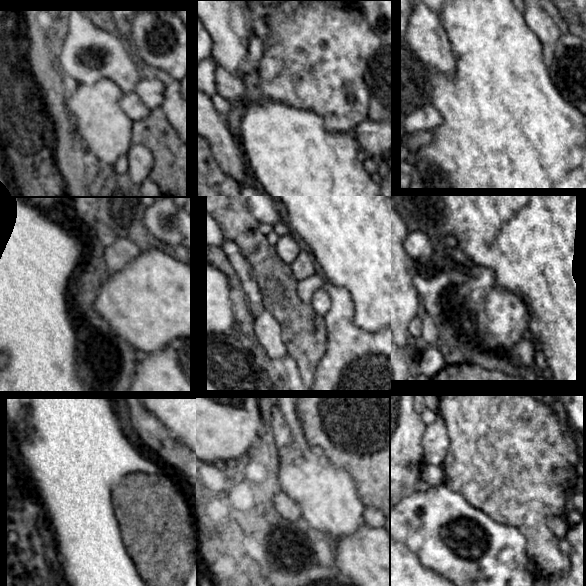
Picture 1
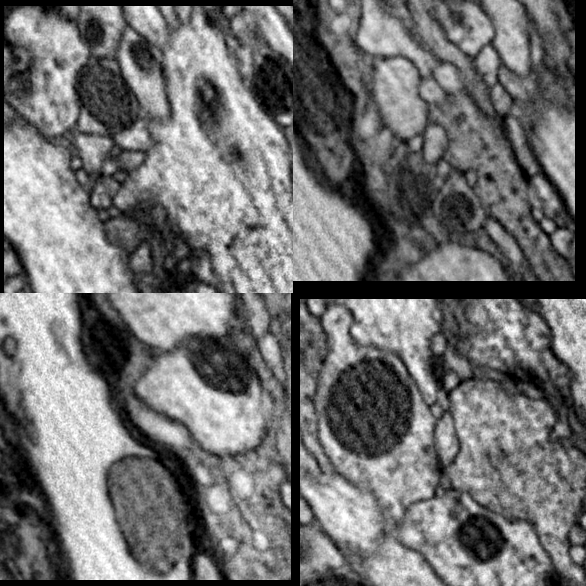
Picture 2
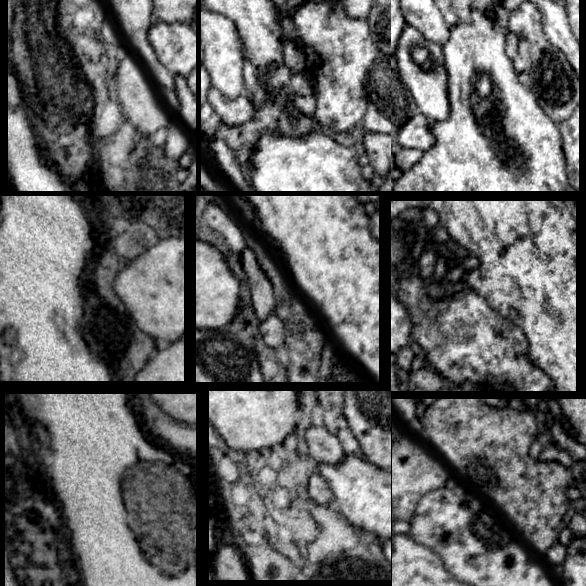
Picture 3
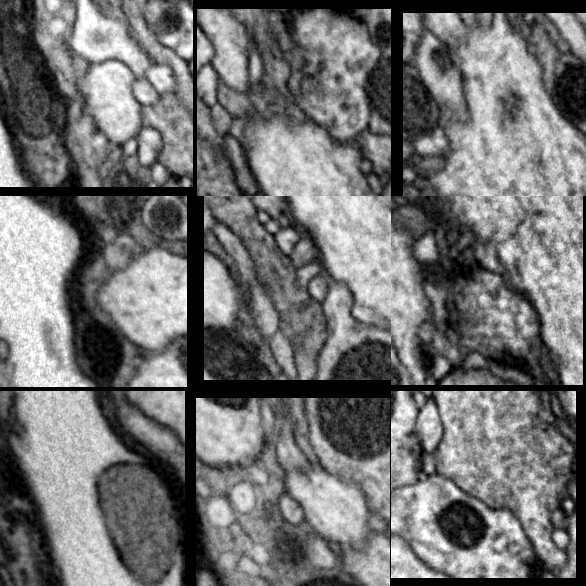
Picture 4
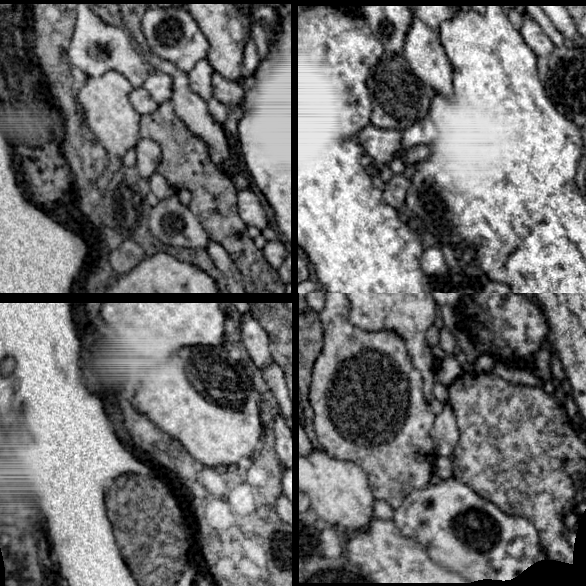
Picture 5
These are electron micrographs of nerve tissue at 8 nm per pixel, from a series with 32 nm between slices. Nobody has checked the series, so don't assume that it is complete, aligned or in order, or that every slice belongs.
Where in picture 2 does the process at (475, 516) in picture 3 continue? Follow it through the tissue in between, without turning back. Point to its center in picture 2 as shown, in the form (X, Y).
(471, 549)

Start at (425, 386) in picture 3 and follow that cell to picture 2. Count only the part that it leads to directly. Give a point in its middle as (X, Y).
(461, 364)

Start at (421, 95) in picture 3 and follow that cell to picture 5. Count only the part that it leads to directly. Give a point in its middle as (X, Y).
(422, 49)

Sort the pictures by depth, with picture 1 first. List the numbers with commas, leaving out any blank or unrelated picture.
1, 5, 4, 2, 3

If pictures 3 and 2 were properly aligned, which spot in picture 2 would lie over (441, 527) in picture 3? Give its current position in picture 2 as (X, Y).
(432, 536)

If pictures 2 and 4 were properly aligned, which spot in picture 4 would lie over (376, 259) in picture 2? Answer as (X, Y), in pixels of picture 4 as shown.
(85, 267)

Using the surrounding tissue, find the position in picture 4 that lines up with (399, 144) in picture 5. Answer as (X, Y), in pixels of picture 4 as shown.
(407, 152)

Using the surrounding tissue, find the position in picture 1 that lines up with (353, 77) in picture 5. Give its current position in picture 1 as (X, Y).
(351, 73)

